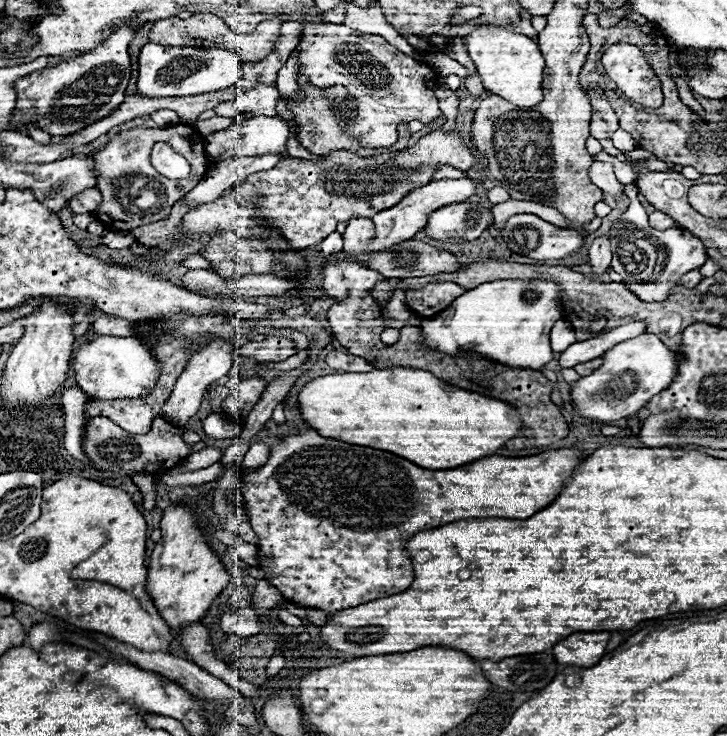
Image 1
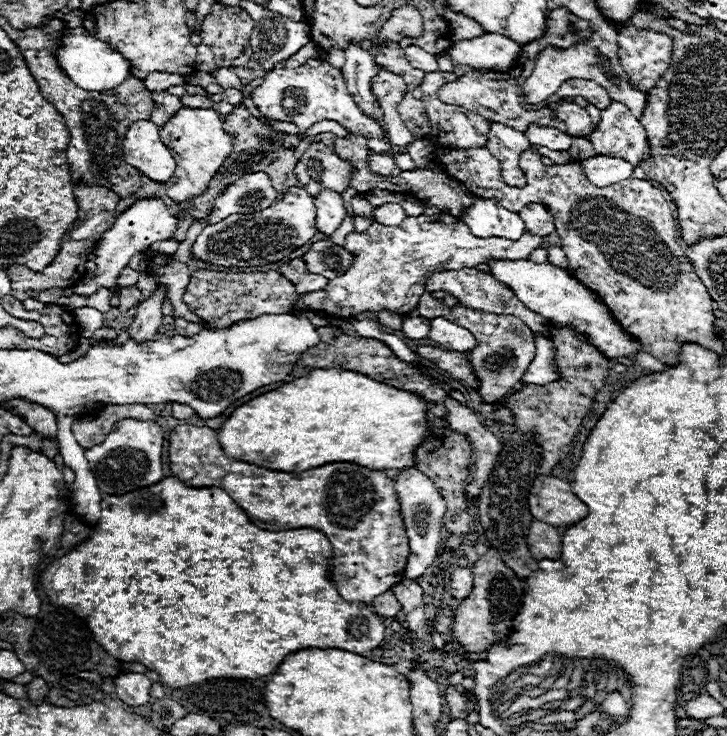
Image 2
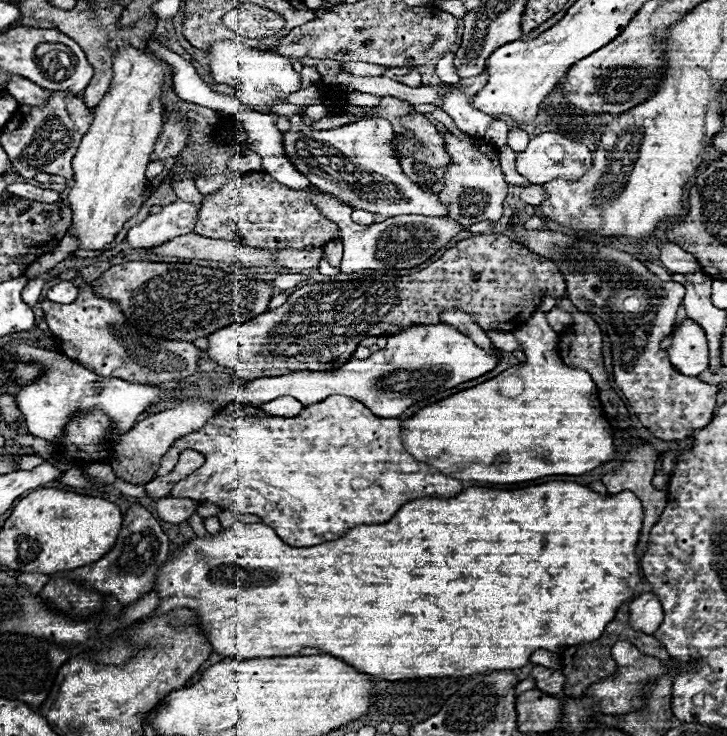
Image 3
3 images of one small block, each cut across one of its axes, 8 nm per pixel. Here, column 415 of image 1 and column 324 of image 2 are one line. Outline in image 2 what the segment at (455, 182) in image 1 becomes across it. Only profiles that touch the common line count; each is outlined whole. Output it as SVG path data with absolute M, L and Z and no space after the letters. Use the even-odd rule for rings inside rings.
M322 190L314 198L316 206L316 230L324 236L332 236L334 230L344 222L346 208L342 202L342 196L332 190Z

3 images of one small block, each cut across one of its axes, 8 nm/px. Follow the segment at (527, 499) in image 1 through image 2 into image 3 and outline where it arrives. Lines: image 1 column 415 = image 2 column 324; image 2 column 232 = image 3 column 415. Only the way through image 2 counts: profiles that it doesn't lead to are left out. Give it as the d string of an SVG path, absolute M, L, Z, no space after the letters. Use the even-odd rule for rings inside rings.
M330 396L318 404L306 406L294 418L268 416L256 406L232 402L214 414L206 426L178 438L162 456L156 476L168 474L176 466L182 450L196 450L204 454L206 462L200 470L176 482L170 496L190 498L200 504L212 502L234 514L256 514L290 546L316 546L340 538L344 530L350 530L352 526L388 522L388 518L392 518L404 502L412 502L412 498L454 498L464 490L460 480L414 460L406 452L400 438L398 418L380 418L348 396Z

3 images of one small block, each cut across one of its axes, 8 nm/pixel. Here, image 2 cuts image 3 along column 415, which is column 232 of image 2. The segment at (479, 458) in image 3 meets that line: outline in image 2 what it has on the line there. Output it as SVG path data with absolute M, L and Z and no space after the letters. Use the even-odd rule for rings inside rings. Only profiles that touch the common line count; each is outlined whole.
M316 368L236 408L218 430L218 440L230 458L282 472L302 472L330 462L354 462L370 470L404 470L414 466L414 450L430 436L426 412L426 400L418 394L386 386L358 372Z

